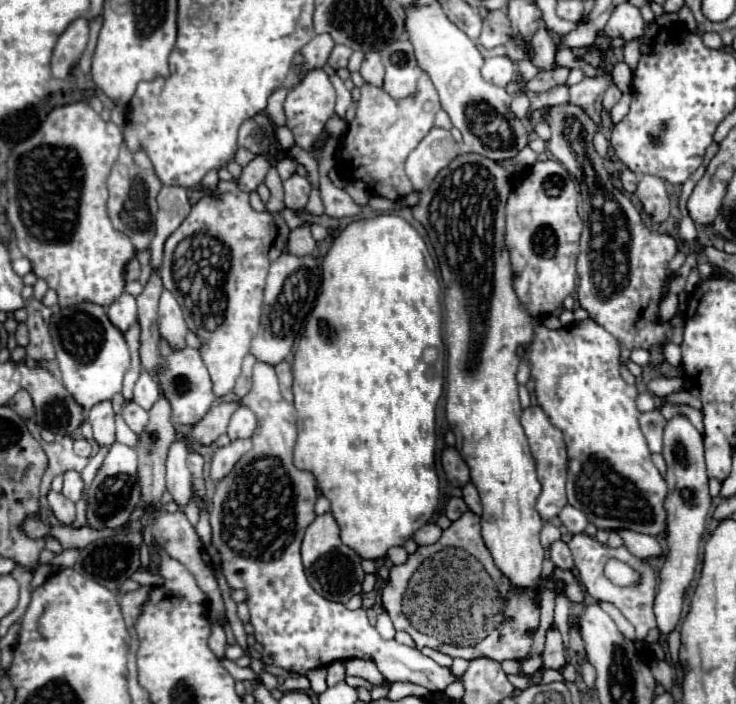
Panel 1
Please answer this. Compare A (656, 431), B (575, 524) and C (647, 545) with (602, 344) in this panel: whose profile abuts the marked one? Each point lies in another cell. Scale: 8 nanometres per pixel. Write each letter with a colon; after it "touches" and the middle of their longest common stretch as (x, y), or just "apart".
A: touches (643, 434)
B: touches (580, 510)
C: touches (638, 532)

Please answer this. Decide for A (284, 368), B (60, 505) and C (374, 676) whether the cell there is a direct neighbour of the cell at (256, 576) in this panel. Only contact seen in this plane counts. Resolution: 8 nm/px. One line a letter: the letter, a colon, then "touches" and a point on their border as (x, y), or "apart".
A: touches (279, 387)
B: apart
C: touches (372, 662)

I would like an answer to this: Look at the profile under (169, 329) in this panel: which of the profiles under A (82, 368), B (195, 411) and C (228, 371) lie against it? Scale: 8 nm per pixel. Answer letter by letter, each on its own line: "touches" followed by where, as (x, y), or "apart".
A: apart
B: touches (172, 346)
C: touches (180, 306)

